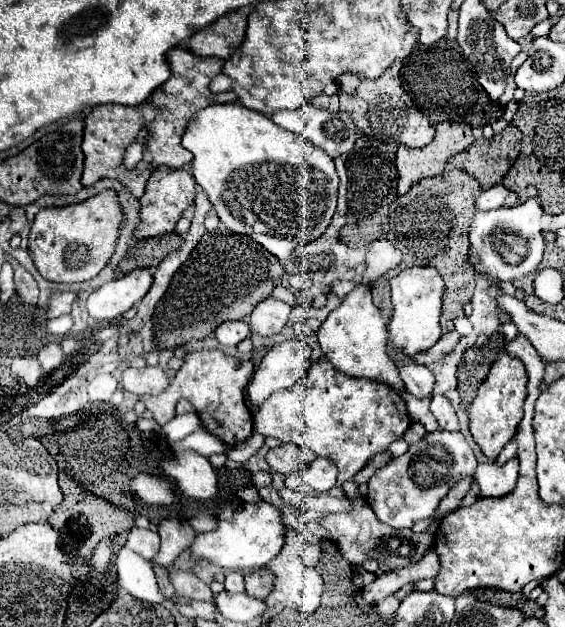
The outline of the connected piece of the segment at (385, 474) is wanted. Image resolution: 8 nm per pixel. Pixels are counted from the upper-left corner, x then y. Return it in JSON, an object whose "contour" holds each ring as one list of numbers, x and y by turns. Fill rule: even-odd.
{"contour":[[427,432,419,442,411,444,403,456,393,458,393,462,371,476,367,484,367,502,383,524,397,530,411,528,417,520,431,518,439,500,451,490,451,486,473,476,475,468,475,454,461,432]]}

